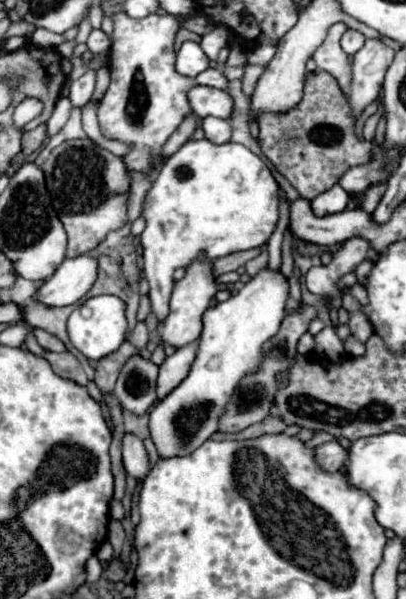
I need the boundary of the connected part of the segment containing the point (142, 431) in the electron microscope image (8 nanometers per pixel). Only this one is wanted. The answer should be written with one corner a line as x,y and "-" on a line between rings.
127,413
127,415
123,417
123,423
125,423
125,431
127,431
127,433
137,435
139,439
147,439
147,437
149,437
149,415
135,417
135,415

